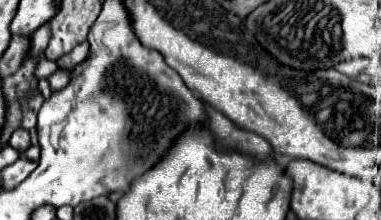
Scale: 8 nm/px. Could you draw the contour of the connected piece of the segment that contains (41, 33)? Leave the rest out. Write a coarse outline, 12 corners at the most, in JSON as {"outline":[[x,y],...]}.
{"outline":[[50,21],[30,38],[28,58],[37,57],[47,48],[51,37]]}

